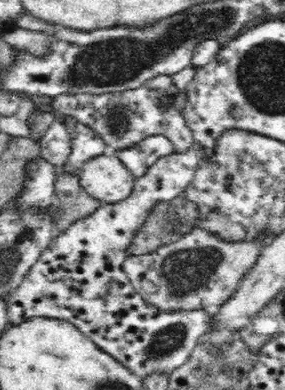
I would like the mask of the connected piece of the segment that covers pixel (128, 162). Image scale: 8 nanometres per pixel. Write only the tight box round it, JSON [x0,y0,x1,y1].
[116,135,175,178]

